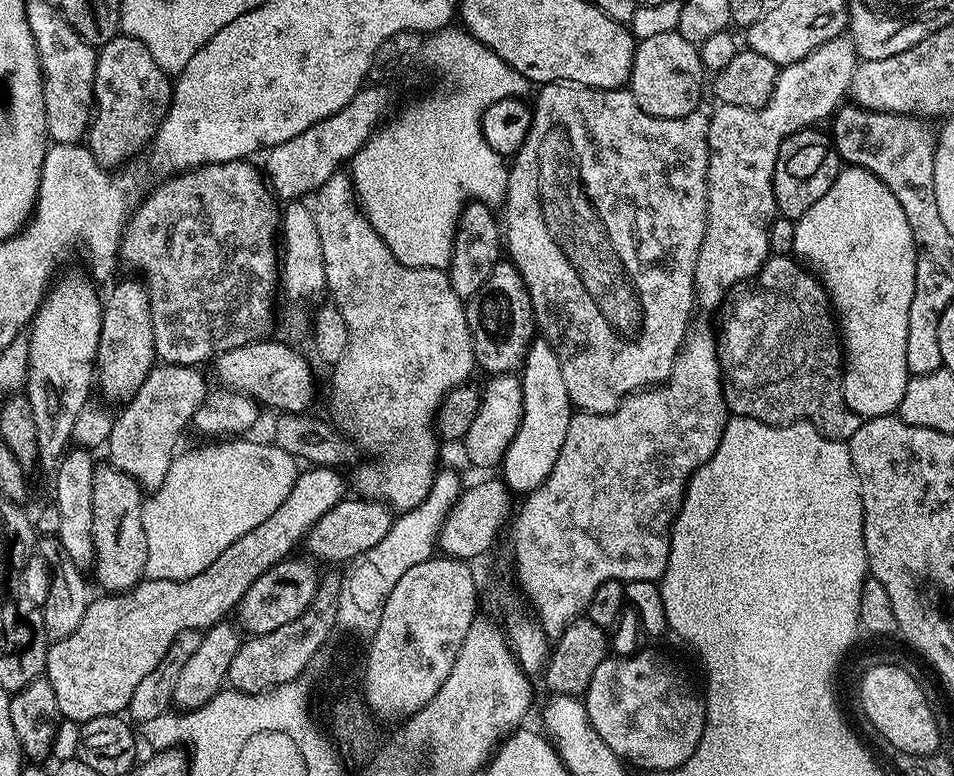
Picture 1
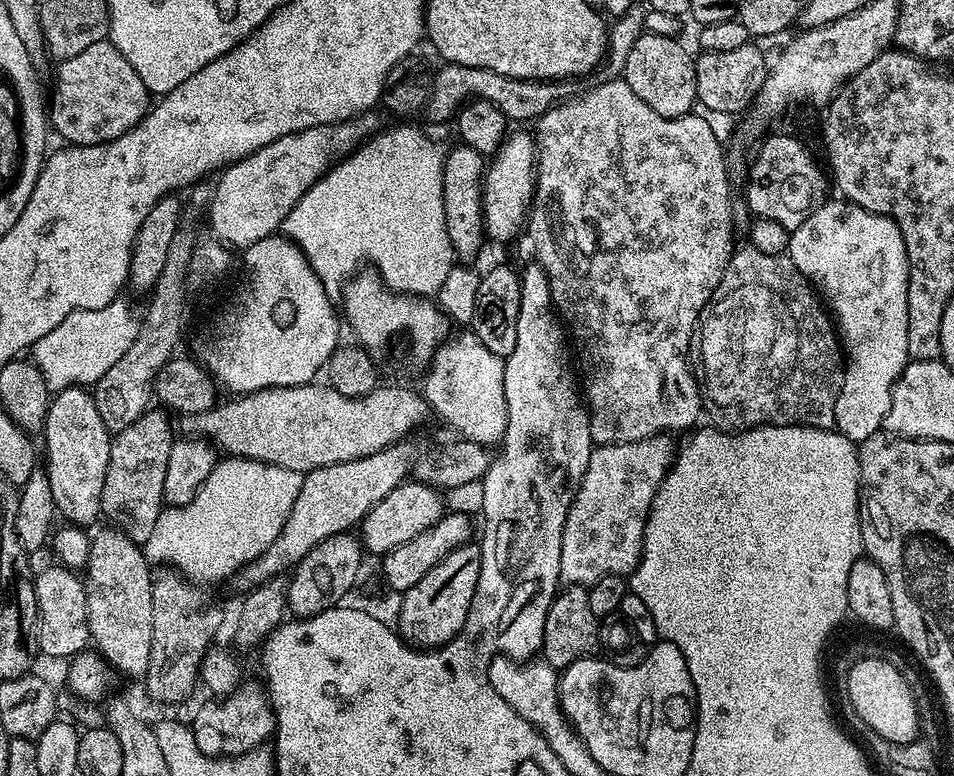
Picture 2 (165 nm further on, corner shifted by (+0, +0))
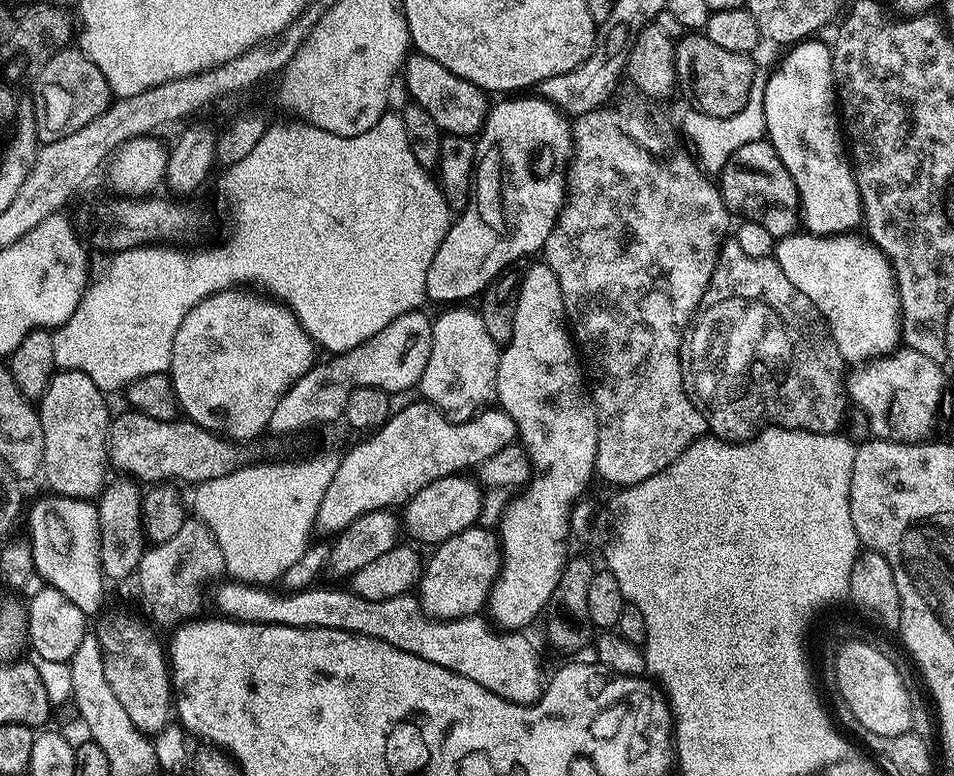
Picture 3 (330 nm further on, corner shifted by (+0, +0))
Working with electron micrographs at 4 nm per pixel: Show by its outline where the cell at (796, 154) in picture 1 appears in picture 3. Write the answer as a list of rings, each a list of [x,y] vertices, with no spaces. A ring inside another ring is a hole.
[[[767,139],[746,142],[746,146],[734,150],[730,162],[720,171],[718,177],[720,196],[728,207],[729,213],[737,217],[758,222],[774,237],[790,236],[798,228],[798,201],[796,187],[792,184],[782,158]],[[797,224],[797,228],[796,228]]]

